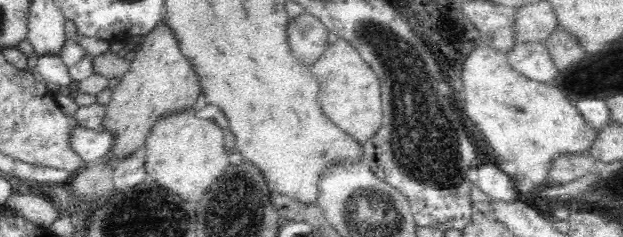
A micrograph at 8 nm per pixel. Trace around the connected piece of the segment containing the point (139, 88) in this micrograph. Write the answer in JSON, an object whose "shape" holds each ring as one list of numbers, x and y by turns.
{"shape":[[162,18,146,35,140,47,135,49,135,57,129,64,128,72,124,73,113,89,110,102,105,105,106,116,101,128,114,135,108,160,116,162,138,153,144,147,151,128,161,116,194,106,201,93,198,82,200,79,194,71,194,65,182,55,174,31,170,31]]}

